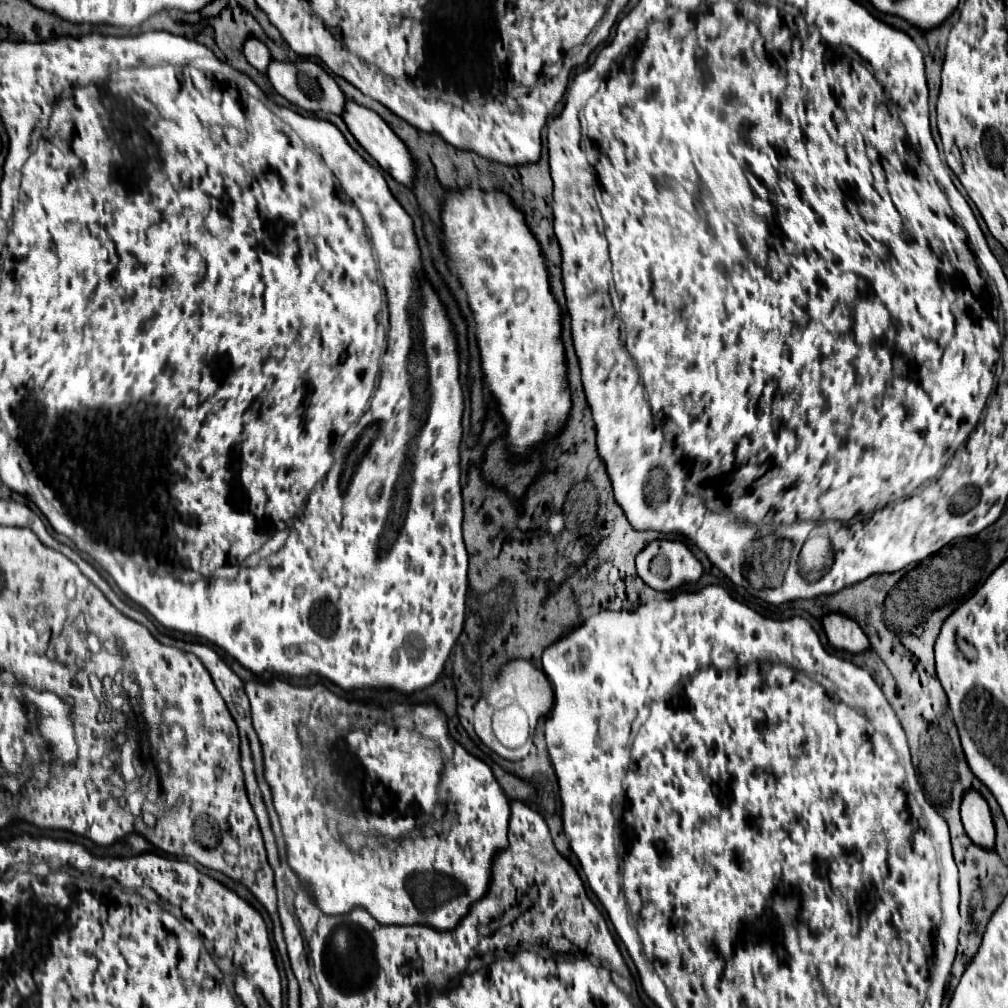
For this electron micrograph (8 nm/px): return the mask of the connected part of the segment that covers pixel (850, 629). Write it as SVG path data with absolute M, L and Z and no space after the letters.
M827 614L823 618L823 628L829 638L829 644L851 652L851 654L863 654L871 648L869 638L863 634L859 624L843 614Z

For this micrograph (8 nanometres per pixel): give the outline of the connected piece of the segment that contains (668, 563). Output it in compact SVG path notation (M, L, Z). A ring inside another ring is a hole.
M655 540L637 556L637 574L653 590L673 590L701 578L701 564L681 542Z

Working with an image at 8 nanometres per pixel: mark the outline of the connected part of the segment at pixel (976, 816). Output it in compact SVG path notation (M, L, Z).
M975 790L965 792L961 802L961 820L973 844L985 850L995 850L995 824L989 806L979 792Z

